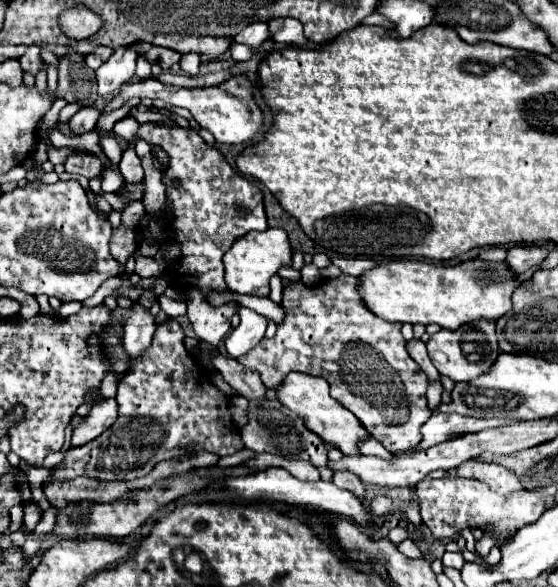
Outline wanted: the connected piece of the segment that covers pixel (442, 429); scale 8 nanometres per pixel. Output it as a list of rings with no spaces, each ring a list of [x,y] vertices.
[[[433,413],[431,419],[425,423],[423,429],[423,441],[417,449],[427,449],[431,445],[439,445],[447,439],[453,439],[461,433],[473,433],[483,431],[489,427],[499,427],[507,423],[515,422],[514,419],[471,419],[471,417],[459,417],[457,413]]]

